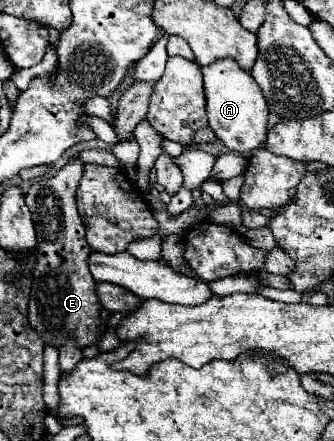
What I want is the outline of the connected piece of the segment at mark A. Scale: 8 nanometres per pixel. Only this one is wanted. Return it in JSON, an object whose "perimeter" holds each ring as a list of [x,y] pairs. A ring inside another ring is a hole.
{"perimeter":[[[221,59],[213,65],[201,69],[205,77],[205,97],[207,97],[207,117],[209,125],[219,137],[219,141],[239,155],[251,155],[259,149],[267,139],[267,121],[269,121],[269,105],[265,95],[261,93],[255,79],[239,69],[235,61]]]}

